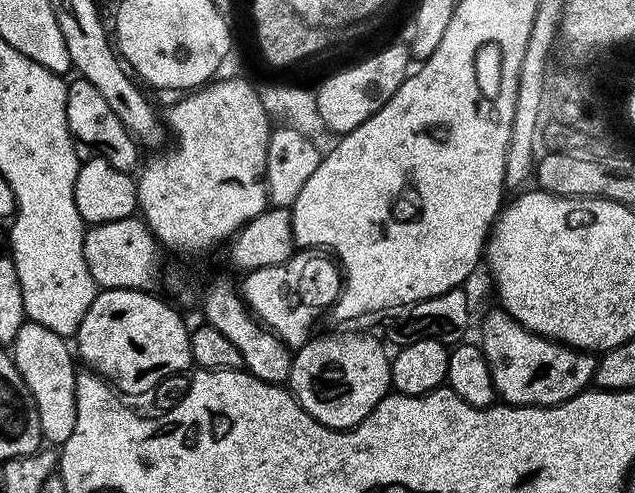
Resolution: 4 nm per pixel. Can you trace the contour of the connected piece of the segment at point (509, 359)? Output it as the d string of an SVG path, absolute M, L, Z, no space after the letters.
M494 308L494 312L487 313L481 320L479 347L487 358L491 382L504 403L522 406L562 404L590 387L597 368L597 360L590 353L528 332L504 308Z

